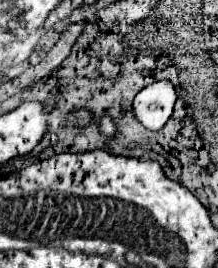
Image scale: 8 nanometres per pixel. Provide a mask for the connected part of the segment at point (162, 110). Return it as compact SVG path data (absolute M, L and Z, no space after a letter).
M157 80L145 86L133 100L133 114L149 130L161 130L171 118L177 100L175 86L169 80Z

